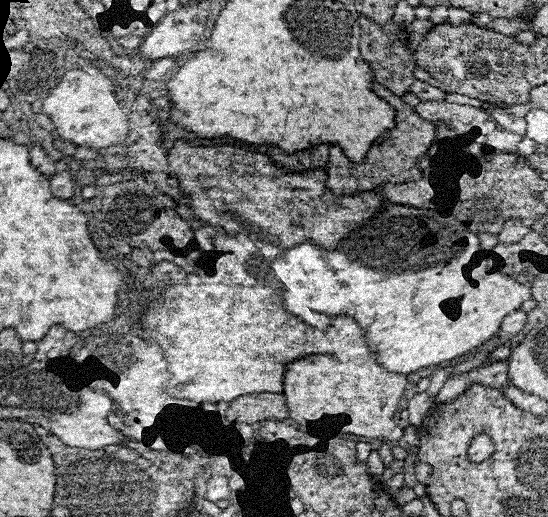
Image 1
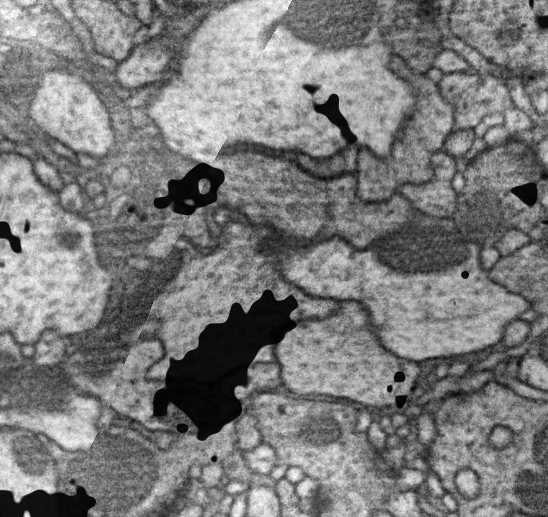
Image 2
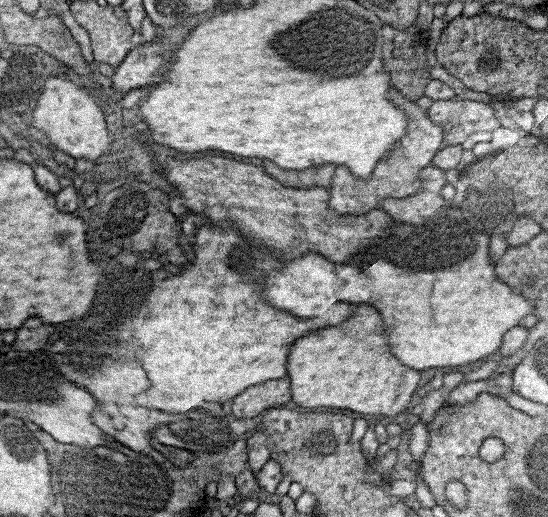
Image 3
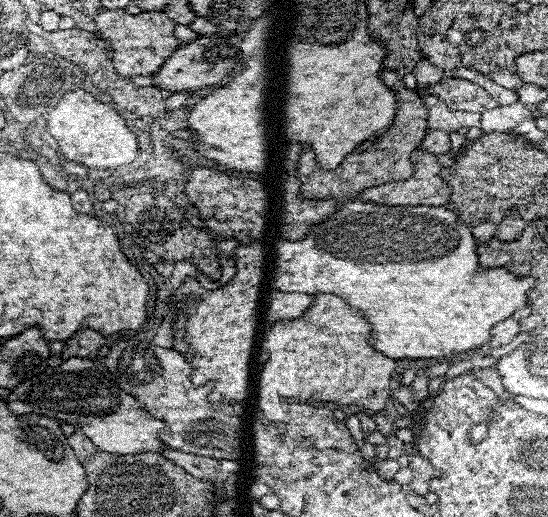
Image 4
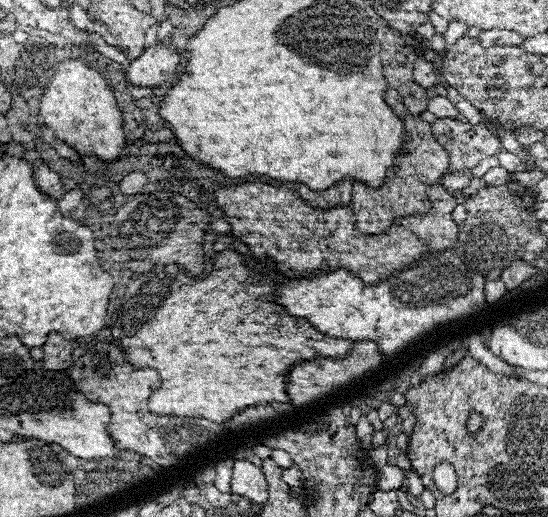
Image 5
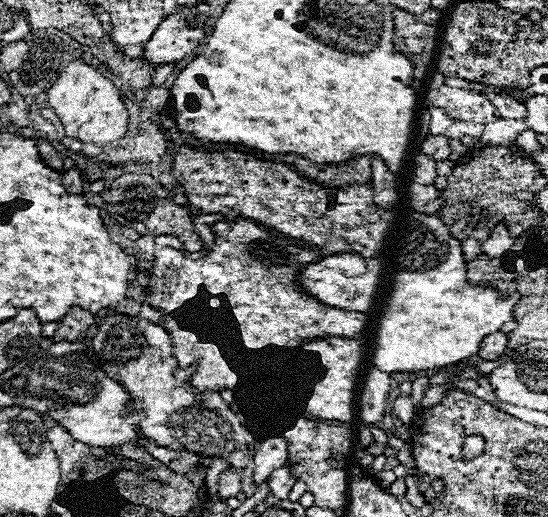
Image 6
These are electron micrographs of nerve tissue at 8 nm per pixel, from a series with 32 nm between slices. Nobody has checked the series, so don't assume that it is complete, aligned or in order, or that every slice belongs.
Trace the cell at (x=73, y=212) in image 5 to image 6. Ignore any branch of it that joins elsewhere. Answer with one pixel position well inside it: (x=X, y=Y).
(x=74, y=182)

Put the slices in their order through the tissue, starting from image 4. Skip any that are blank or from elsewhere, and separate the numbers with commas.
4, 6, 1, 3, 2, 5

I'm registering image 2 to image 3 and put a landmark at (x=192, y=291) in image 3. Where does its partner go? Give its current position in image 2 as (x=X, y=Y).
(x=219, y=267)

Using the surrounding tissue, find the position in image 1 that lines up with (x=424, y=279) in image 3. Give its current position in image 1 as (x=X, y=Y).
(x=406, y=281)

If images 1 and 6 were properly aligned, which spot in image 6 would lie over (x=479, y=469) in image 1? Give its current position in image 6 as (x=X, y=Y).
(x=474, y=467)

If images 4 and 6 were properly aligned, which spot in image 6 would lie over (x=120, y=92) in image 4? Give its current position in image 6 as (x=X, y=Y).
(x=117, y=64)

